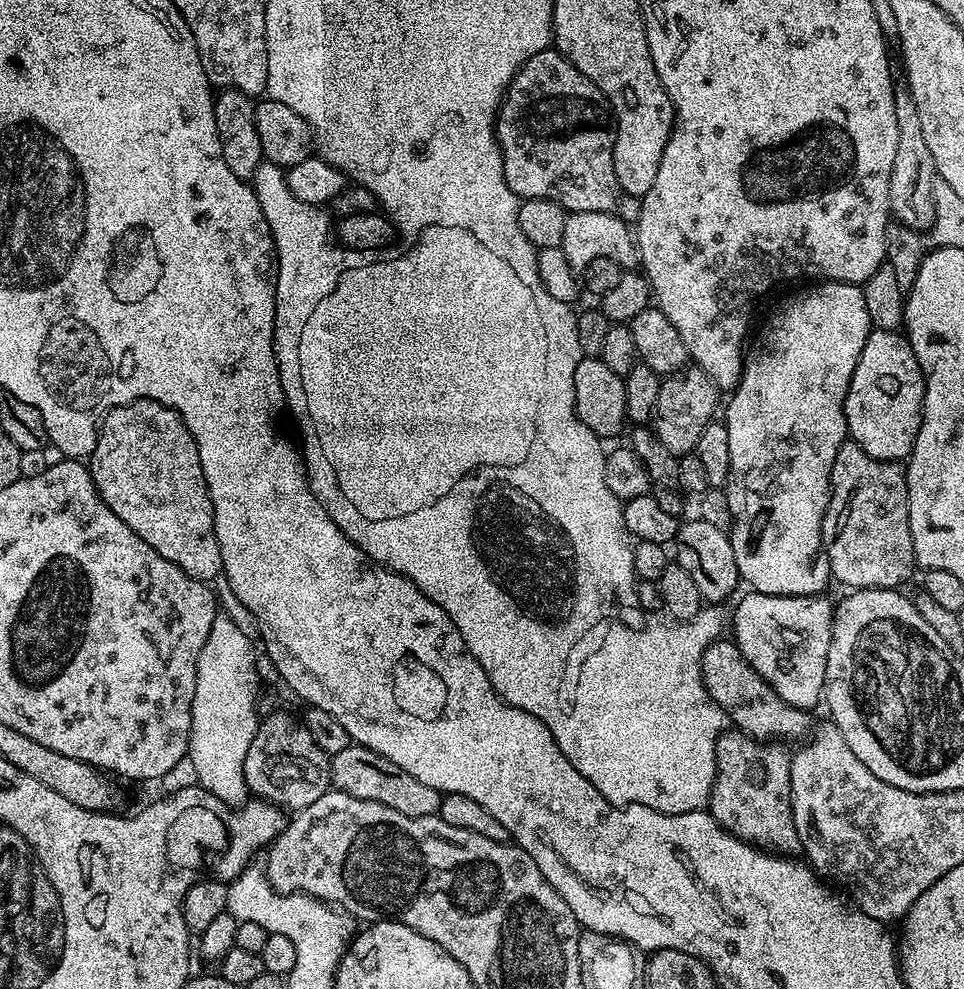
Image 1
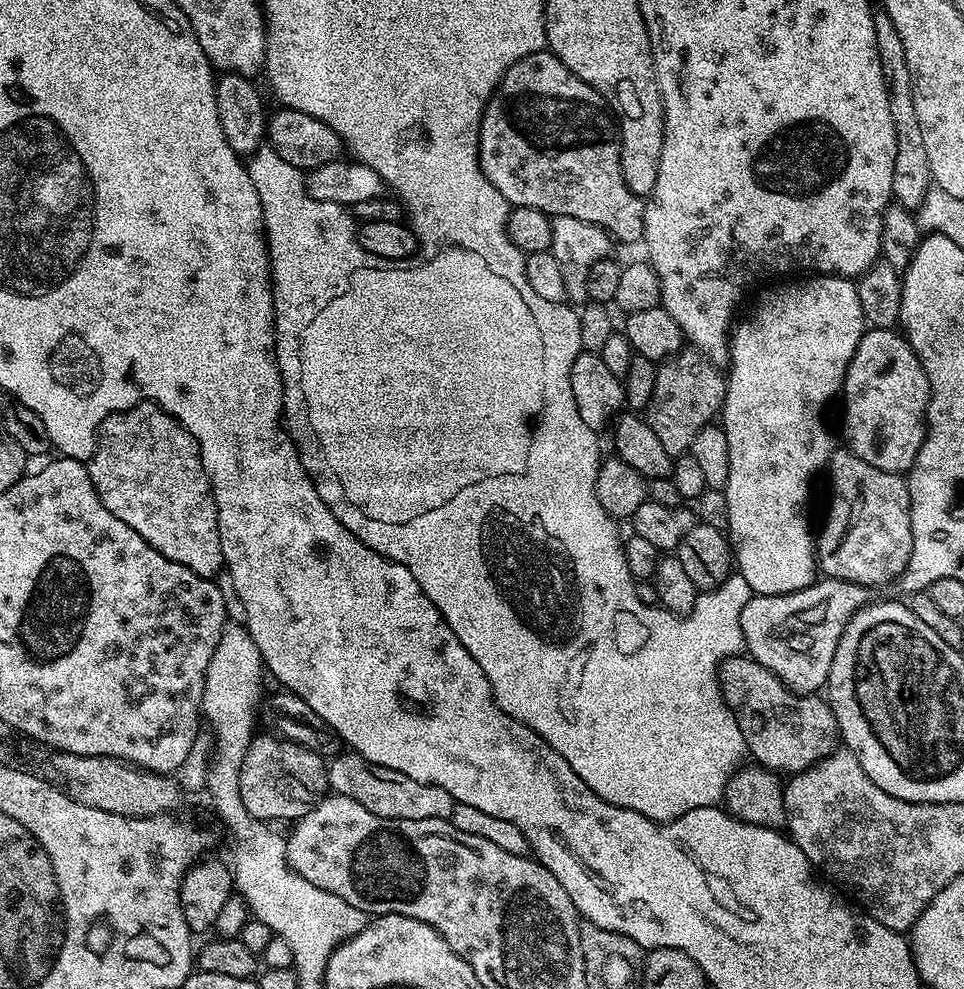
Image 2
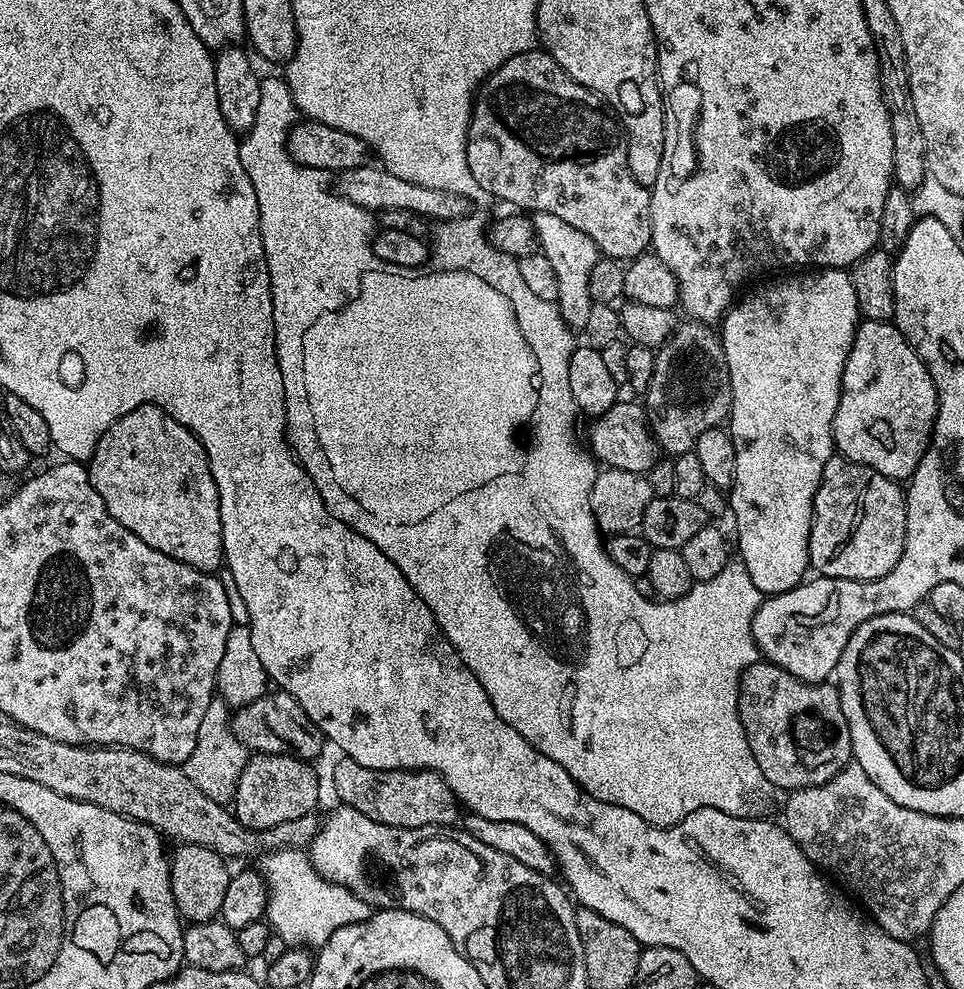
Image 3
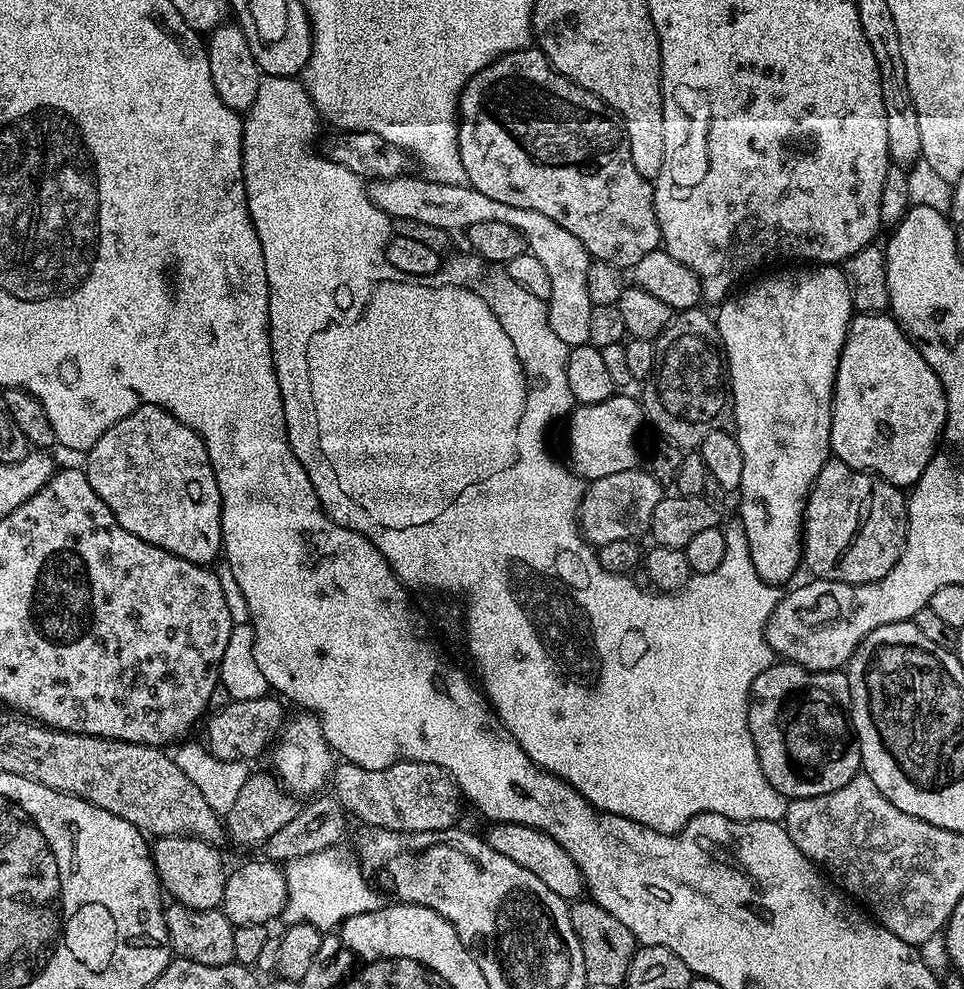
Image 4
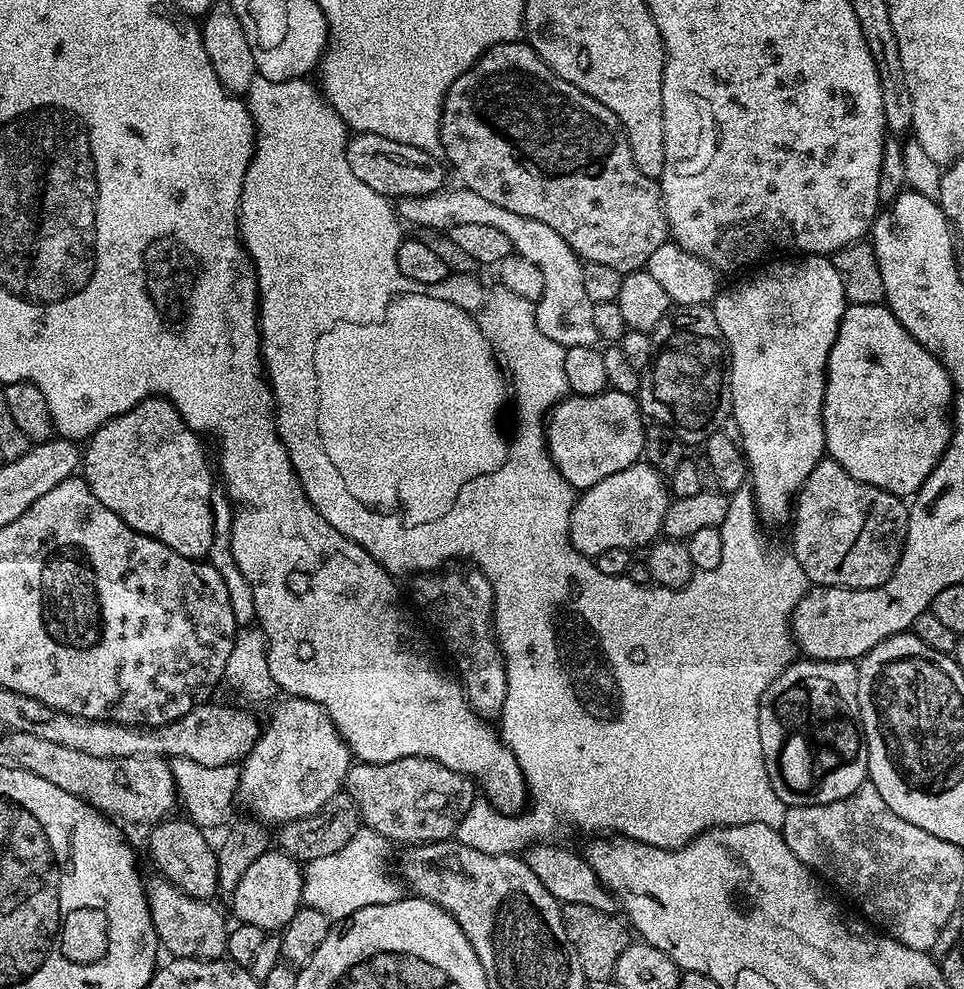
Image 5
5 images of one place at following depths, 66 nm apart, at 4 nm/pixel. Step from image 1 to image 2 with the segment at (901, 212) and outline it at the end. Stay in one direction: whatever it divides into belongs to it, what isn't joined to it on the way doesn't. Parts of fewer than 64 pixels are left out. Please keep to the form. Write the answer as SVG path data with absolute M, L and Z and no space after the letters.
M876 10L873 11L872 17L874 18L874 38L878 42L878 58L884 80L888 83L890 118L894 118L894 134L896 135L892 194L895 203L909 210L915 210L922 206L928 189L933 187L933 183L930 174L930 158L926 158L922 129L918 123L918 114L914 110L914 90L912 89L910 66L906 66L906 49L902 47L898 26L894 26L888 13Z

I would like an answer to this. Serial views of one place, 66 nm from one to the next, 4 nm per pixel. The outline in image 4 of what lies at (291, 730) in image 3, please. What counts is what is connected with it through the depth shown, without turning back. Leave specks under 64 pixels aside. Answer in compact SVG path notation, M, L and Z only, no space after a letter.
M272 694L256 697L253 700L229 699L227 703L221 712L213 711L207 717L209 720L206 747L220 760L255 761L255 756L262 755L264 751L265 755L283 732L286 723L283 708L285 705Z

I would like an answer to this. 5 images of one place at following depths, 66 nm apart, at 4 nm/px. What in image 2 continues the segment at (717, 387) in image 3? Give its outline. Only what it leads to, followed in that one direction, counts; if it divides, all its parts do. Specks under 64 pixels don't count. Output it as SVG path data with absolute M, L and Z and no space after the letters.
M685 346L657 367L654 394L646 409L648 425L658 434L658 442L666 446L669 454L674 458L683 456L691 449L694 438L698 438L698 430L721 415L727 395L725 373L697 348Z

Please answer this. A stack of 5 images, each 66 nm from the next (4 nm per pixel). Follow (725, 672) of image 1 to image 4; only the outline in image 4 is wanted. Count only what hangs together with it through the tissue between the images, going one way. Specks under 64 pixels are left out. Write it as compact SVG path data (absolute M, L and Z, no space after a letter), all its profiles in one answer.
M773 662L765 672L758 674L758 678L754 680L754 686L752 687L752 699L748 701L748 725L750 726L750 734L754 738L754 746L758 750L758 762L762 766L762 774L766 774L766 782L770 782L770 786L774 786L774 790L778 790L778 794L782 794L789 801L830 794L834 790L842 790L842 786L846 786L846 782L850 782L850 778L857 776L862 768L860 746L856 743L850 723L851 710L850 682L843 671L811 672L797 664Z

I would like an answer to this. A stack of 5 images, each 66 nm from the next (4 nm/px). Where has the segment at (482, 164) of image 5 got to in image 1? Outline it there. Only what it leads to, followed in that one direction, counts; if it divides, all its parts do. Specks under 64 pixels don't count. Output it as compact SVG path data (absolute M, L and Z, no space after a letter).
M555 50L534 54L514 74L514 78L504 94L504 102L500 106L500 112L496 115L496 140L500 144L506 186L510 186L510 190L514 190L514 194L524 200L549 200L554 202L558 206L562 206L565 213L611 212L619 220L635 221L640 214L640 200L635 196L627 196L618 186L618 178L614 174L614 142L618 135L618 129L616 129L616 124L612 119L614 119L612 107L609 106L602 90L598 90L598 86L594 82L590 82L590 78L586 78L586 74L577 70L566 56Z

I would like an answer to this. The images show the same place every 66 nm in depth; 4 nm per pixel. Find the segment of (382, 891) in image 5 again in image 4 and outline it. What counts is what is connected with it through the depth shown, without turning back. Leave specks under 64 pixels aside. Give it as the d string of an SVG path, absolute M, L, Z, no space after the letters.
M329 850L306 854L306 858L287 861L284 877L288 887L288 901L282 916L288 924L312 924L321 930L335 930L351 916L383 908L386 900L381 889L373 886L355 859L339 856Z

